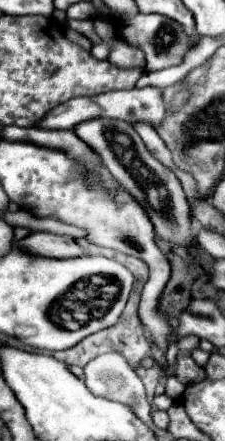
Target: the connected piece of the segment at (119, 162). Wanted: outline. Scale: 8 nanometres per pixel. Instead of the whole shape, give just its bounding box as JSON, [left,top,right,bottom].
[75,119,195,247]

